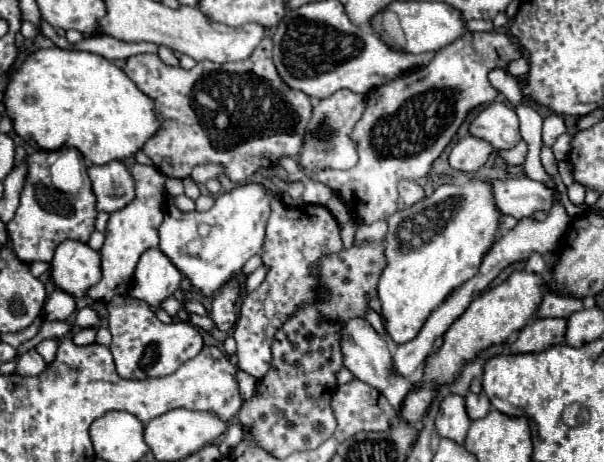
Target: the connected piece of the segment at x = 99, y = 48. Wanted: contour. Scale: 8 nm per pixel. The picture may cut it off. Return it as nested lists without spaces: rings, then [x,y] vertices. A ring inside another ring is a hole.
[[[92,36],[92,38],[84,38],[82,42],[76,42],[74,44],[76,50],[84,50],[84,52],[92,52],[92,54],[100,54],[108,60],[116,60],[116,58],[130,58],[130,56],[136,56],[136,54],[142,54],[142,52],[156,52],[158,46],[156,44],[150,44],[150,42],[136,42],[136,44],[130,44],[130,42],[122,42],[122,40],[116,40],[112,36]]]

